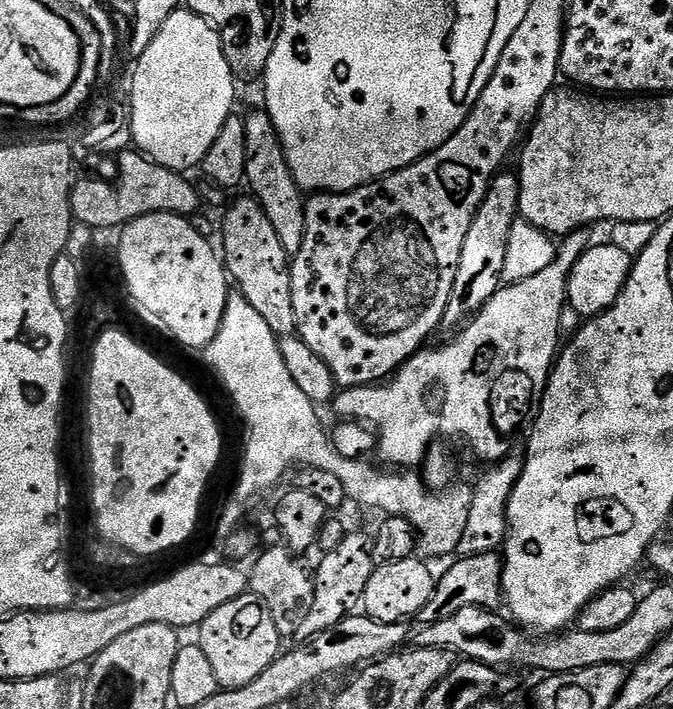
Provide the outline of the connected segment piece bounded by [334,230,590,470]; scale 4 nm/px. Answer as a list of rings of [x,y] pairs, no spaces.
[[[581,230],[578,232],[569,232],[567,236],[559,241],[556,257],[554,262],[550,262],[550,266],[546,266],[546,270],[542,270],[538,274],[534,274],[534,278],[526,278],[517,284],[504,284],[494,294],[494,298],[490,298],[490,302],[486,302],[486,306],[482,306],[480,313],[467,324],[463,325],[455,333],[453,340],[445,342],[441,348],[431,348],[425,346],[420,351],[415,352],[401,368],[392,373],[387,382],[381,382],[363,388],[346,388],[343,389],[335,397],[337,417],[346,420],[359,420],[365,425],[374,429],[375,435],[378,437],[378,453],[385,465],[395,466],[400,470],[416,470],[423,465],[425,456],[428,455],[429,448],[437,443],[439,436],[445,436],[448,440],[465,440],[472,447],[472,452],[480,460],[490,460],[489,462],[497,462],[506,458],[512,447],[529,431],[530,425],[533,423],[534,417],[539,409],[540,400],[544,397],[544,391],[548,385],[548,375],[552,373],[552,366],[556,363],[557,355],[562,347],[562,337],[559,330],[559,322],[561,321],[562,308],[568,303],[568,276],[574,270],[574,266],[578,262],[578,258],[582,258],[582,254],[590,246],[589,233]]]

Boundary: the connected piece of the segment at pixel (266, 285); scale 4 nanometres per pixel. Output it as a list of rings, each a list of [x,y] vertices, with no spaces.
[[[245,194],[241,200],[236,200],[228,208],[228,213],[224,216],[224,252],[222,248],[222,263],[231,279],[238,287],[239,295],[246,298],[246,302],[250,302],[250,306],[254,306],[254,310],[258,310],[258,314],[262,314],[262,318],[266,321],[266,326],[270,326],[270,330],[274,330],[274,334],[277,338],[283,338],[285,336],[296,335],[296,319],[294,318],[294,298],[290,294],[290,274],[292,269],[290,267],[290,253],[282,246],[282,242],[278,242],[278,234],[274,230],[274,226],[270,226],[270,218],[266,218],[264,208],[258,203],[251,195]]]

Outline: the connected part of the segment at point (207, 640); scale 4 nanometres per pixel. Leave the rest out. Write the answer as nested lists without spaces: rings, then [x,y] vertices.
[[[248,594],[234,602],[226,602],[226,606],[218,606],[218,610],[214,610],[199,624],[199,632],[200,649],[210,660],[214,678],[218,678],[221,689],[241,688],[254,682],[254,678],[258,678],[266,666],[274,663],[282,651],[282,637],[275,629],[267,608]]]

